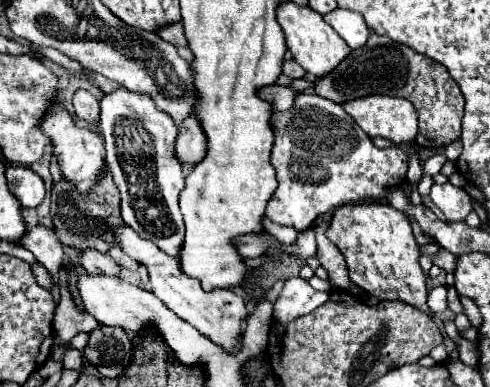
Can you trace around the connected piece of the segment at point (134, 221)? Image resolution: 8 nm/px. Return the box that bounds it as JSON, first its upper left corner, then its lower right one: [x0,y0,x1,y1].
[100,88,184,256]

